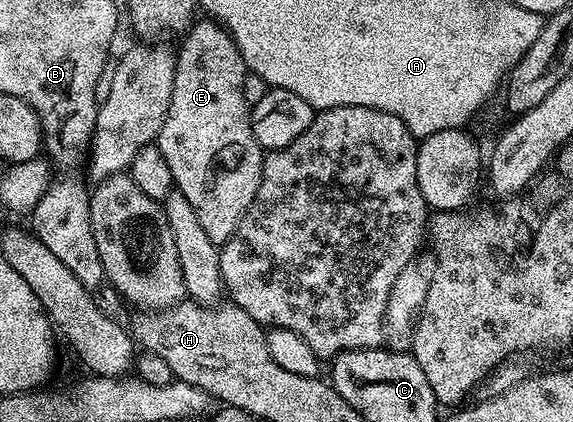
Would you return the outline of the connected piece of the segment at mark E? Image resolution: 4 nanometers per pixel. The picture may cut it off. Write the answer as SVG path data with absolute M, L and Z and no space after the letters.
M201 18L184 33L181 42L181 49L176 49L175 52L177 69L173 75L169 117L163 122L163 130L155 143L163 158L167 158L167 166L171 166L176 191L181 192L187 202L191 202L207 238L211 238L213 244L220 246L237 233L245 211L257 196L261 185L263 150L255 142L249 125L250 105L245 103L241 93L247 69L230 33L212 19Z

